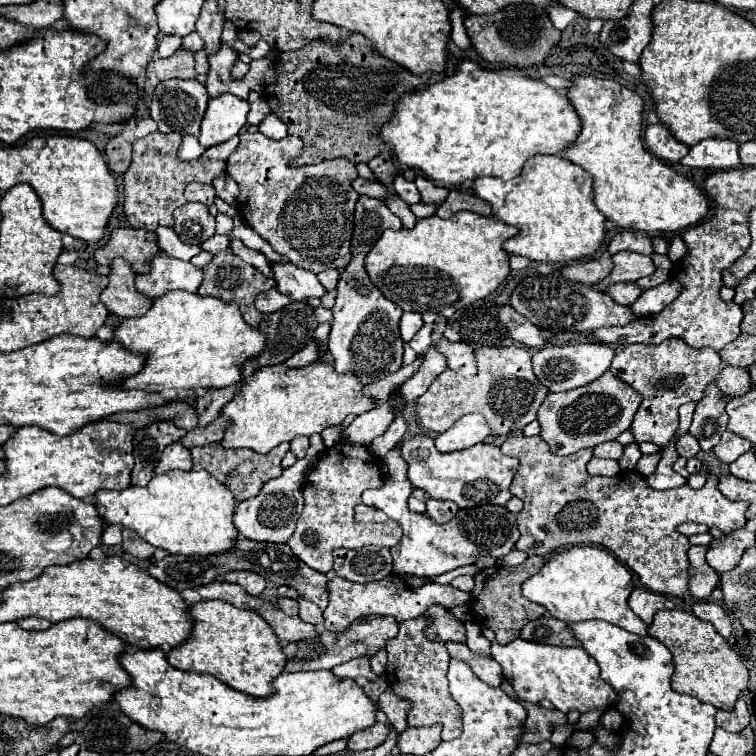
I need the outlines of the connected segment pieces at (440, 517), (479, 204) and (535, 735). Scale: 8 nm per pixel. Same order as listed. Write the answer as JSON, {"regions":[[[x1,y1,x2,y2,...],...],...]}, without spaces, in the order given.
{"regions":[[[433,498,427,500,427,516,435,520,437,524,449,522,457,514,457,510,459,506,453,502,443,502,443,500,433,500]],[[451,190,447,200,439,206,437,210,437,216,441,218,449,218,461,210,469,210,469,212,475,212,475,214,481,214,481,216,491,216,491,206,481,200,479,196,475,194,469,194,469,192,459,192,459,190]],[[529,704,525,708,527,708,529,716,525,722,527,730,525,730,525,736,521,738,521,742,533,742,533,744,545,742,545,740,549,740,553,726,567,723,567,714,556,709,545,710,539,704]]]}

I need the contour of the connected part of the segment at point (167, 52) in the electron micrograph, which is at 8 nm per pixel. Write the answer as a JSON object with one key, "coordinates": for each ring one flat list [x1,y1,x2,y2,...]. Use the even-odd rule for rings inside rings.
{"coordinates":[[165,36,163,38,163,42,159,44,159,50,157,50,157,54,161,56,161,58,169,58,169,56,173,56,179,48,181,48,181,36]]}

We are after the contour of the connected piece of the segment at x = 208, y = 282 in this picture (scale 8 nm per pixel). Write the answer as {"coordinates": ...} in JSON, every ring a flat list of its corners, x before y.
{"coordinates":[[225,250,225,252,217,254,211,260,211,264,203,268,203,274,205,274,205,278,203,278,203,284,199,288,201,296,217,296,217,298,221,298,225,302,235,300,239,304,239,308,241,308,241,314,243,314,245,322,249,322,249,326,253,326,253,328,259,326,259,322,265,318,265,314,261,314,253,306,253,300,255,300,257,294,261,294,261,292,265,292,265,290,275,286,275,280,271,276,261,274,257,268,253,268,251,264,243,262,241,258,237,258,231,250]]}

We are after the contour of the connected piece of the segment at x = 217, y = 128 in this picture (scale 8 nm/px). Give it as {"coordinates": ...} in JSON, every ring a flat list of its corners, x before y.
{"coordinates":[[221,94,217,98,211,98,201,122,199,142,209,148,239,134,247,120,247,112,247,100,241,100,233,94]]}

